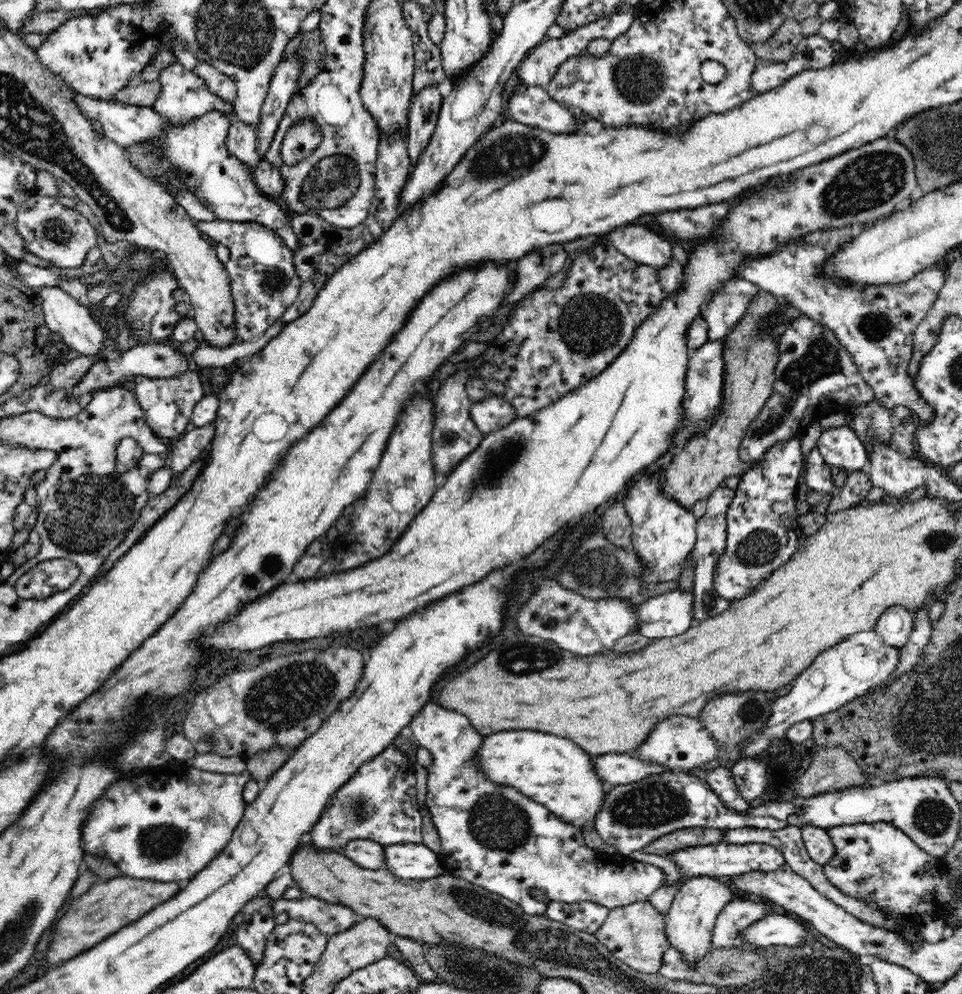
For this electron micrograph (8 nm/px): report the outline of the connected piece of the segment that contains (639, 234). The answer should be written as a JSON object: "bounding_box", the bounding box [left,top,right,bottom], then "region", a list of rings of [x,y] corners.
{"bounding_box":[608,224,673,268],"region":[[[626,224],[620,226],[612,232],[608,232],[608,243],[614,245],[622,254],[628,258],[644,264],[646,266],[653,266],[657,268],[666,268],[672,261],[673,252],[672,244],[664,234],[652,230],[651,225],[632,225]]]}

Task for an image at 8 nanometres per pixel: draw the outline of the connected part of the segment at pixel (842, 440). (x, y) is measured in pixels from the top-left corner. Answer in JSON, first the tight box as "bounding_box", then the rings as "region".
{"bounding_box":[817,425,869,474],"region":[[[848,425],[823,430],[817,448],[824,462],[848,474],[864,470],[869,463],[868,451]]]}

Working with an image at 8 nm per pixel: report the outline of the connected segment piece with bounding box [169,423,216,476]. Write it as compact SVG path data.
M208 424L203 428L194 428L185 432L180 439L170 444L170 470L173 476L182 474L190 465L195 464L199 455L211 448L214 438L214 424Z

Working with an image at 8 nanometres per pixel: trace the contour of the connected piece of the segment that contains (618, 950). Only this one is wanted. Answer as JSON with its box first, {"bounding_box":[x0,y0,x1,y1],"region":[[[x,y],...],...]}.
{"bounding_box":[594,900,668,974],"region":[[[646,900],[626,907],[617,907],[609,912],[601,928],[594,933],[598,941],[616,958],[630,968],[646,974],[659,972],[664,953],[668,951],[668,935],[664,933],[665,917]]]}

